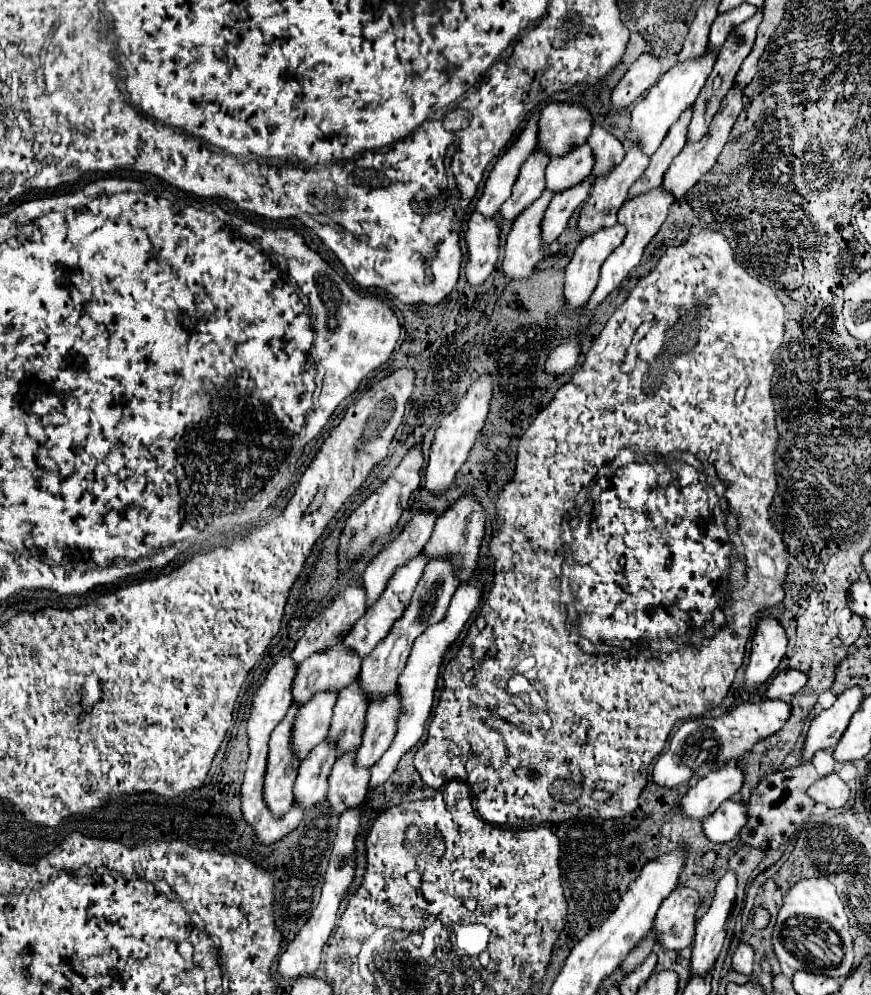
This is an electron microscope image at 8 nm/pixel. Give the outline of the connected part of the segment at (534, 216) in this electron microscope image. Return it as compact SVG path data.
M544 190L544 194L534 202L518 220L512 224L512 230L506 238L504 246L504 260L502 260L502 272L506 280L526 280L532 276L536 264L544 258L544 252L554 254L560 250L560 244L554 242L550 248L542 248L540 240L540 220L550 204L552 196Z

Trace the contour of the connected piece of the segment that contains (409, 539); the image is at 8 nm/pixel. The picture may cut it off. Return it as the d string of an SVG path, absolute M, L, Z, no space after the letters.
M434 514L414 516L412 522L400 534L396 534L396 538L390 544L386 544L386 548L372 562L368 562L364 572L366 608L378 602L394 572L406 566L412 558L416 558L418 552L422 552L424 544L432 536L434 522L436 522Z

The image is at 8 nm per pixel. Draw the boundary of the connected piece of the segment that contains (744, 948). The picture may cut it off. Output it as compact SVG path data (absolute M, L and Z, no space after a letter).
M742 942L738 946L738 950L732 956L732 968L734 968L734 972L746 974L746 976L752 974L752 970L754 970L754 952L752 952L752 948L748 944Z

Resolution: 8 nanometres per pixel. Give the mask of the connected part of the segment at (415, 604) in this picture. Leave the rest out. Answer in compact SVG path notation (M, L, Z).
M440 558L440 560L434 560L426 566L422 580L416 586L412 602L406 608L404 616L392 628L390 636L386 636L386 640L382 640L382 644L378 644L378 648L374 648L374 652L362 660L358 680L360 680L362 690L368 692L370 702L380 702L390 692L396 690L396 680L406 666L406 660L408 660L408 654L410 654L414 640L420 636L420 632L424 632L428 626L440 622L446 616L446 608L448 608L450 598L456 592L456 588L458 588L458 578L454 576L454 566L450 560Z

